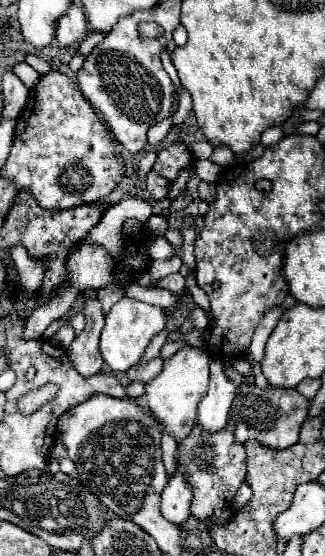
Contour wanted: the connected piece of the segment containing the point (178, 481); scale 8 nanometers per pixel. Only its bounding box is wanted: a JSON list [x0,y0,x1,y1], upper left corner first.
[160,473,192,525]

